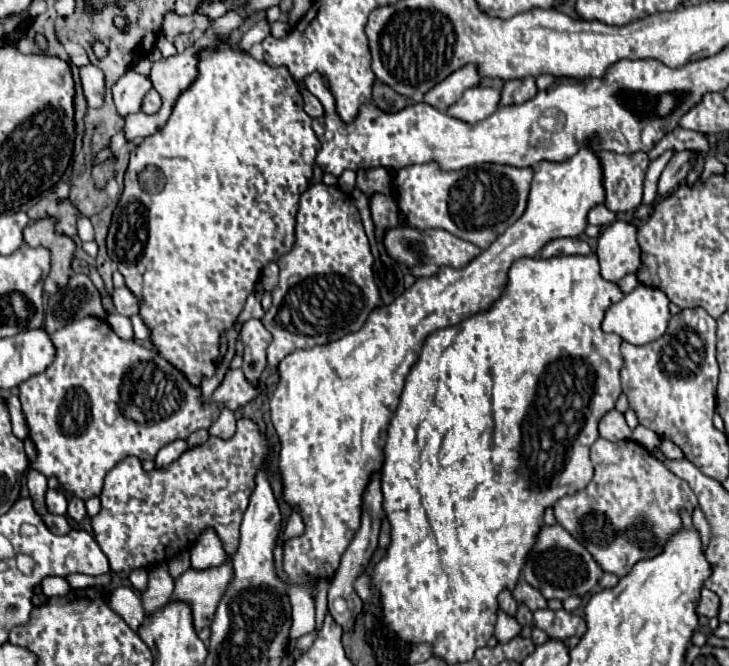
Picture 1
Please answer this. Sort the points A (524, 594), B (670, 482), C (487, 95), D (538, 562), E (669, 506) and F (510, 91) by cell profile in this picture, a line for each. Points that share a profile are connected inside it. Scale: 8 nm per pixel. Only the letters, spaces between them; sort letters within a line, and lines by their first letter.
A
B E
C
D
F

